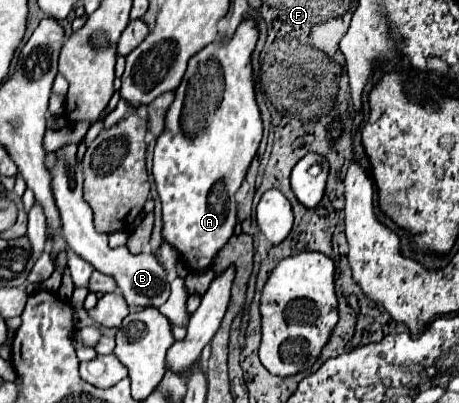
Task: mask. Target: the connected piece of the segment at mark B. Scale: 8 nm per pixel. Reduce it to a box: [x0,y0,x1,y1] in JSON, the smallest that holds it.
[53,144,171,306]

